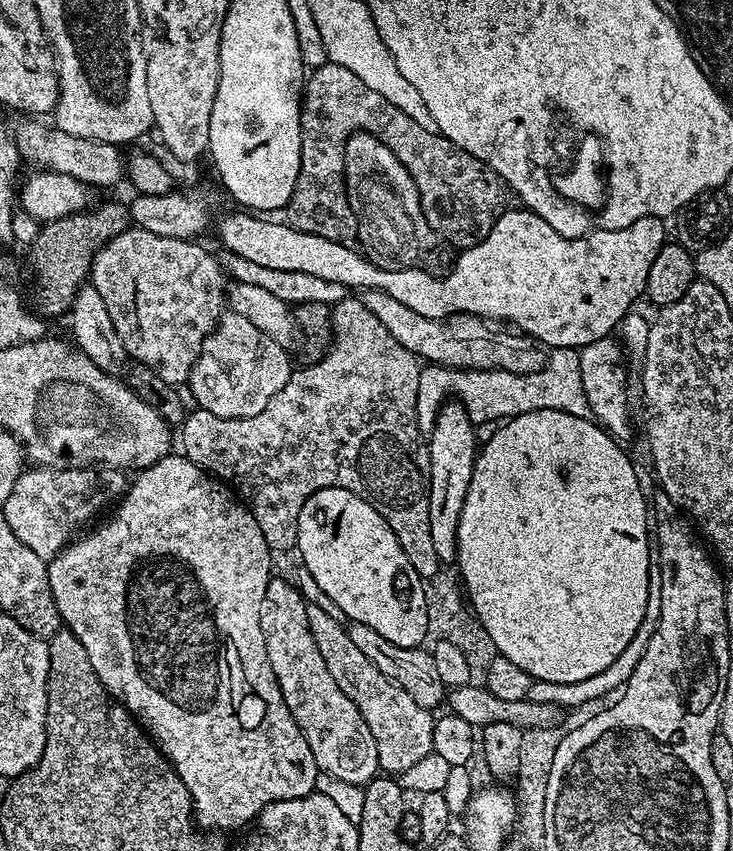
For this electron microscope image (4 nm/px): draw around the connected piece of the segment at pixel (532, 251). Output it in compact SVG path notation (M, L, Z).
M516 206L513 212L501 211L487 240L480 240L471 248L463 249L456 260L456 268L450 269L441 280L435 280L430 273L423 272L423 267L380 268L363 251L355 252L348 244L330 242L330 238L322 238L318 234L306 234L287 222L275 224L272 221L275 219L261 218L248 210L235 211L226 213L221 220L219 217L215 221L214 232L216 228L224 243L223 251L238 254L246 258L246 262L270 266L270 270L298 270L302 274L314 274L314 278L338 282L345 290L360 288L385 292L390 294L390 298L398 298L402 306L410 306L410 310L426 318L442 320L458 312L471 312L474 316L511 322L521 329L530 330L532 339L539 340L541 345L552 350L579 350L590 342L609 339L613 335L612 331L623 322L624 315L631 310L632 303L639 296L645 295L644 287L646 278L650 278L650 266L666 242L665 221L658 216L638 218L638 222L630 222L630 226L622 230L592 230L582 238L567 240L550 227L550 222L542 222L539 214L523 206Z

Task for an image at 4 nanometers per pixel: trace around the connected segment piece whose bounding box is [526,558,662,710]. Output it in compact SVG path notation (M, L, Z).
M654 558L650 562L650 586L646 598L646 614L642 618L642 626L638 626L638 634L634 634L634 638L630 638L630 646L626 646L626 650L622 650L622 654L618 654L618 658L614 658L614 662L610 662L610 666L606 666L606 670L602 670L602 674L594 674L594 678L589 680L574 682L573 684L570 682L535 681L526 694L527 699L543 704L553 704L555 708L567 710L567 708L580 708L587 700L600 700L603 696L608 695L608 697L611 697L617 690L623 689L624 683L630 678L630 674L634 674L634 666L638 666L638 662L642 662L642 654L646 654L646 646L658 626L661 606L660 567Z

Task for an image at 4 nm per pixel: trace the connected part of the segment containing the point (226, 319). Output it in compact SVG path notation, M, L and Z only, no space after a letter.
M225 311L188 375L187 387L192 388L195 407L210 410L218 418L250 418L258 414L292 377L294 363L288 355L289 349L278 346L274 338L266 338L254 322L237 312Z

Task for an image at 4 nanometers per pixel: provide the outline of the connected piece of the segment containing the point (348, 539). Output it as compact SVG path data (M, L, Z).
M327 488L310 494L298 514L296 548L304 559L304 568L312 575L317 590L341 617L349 616L347 619L351 623L370 626L370 630L382 634L382 638L386 638L386 642L394 646L418 648L425 643L424 639L429 639L424 593L426 582L420 577L418 570L410 566L410 558L406 558L406 550L402 550L386 518L382 518L382 514L378 514L378 510L370 506L370 502L341 488Z

